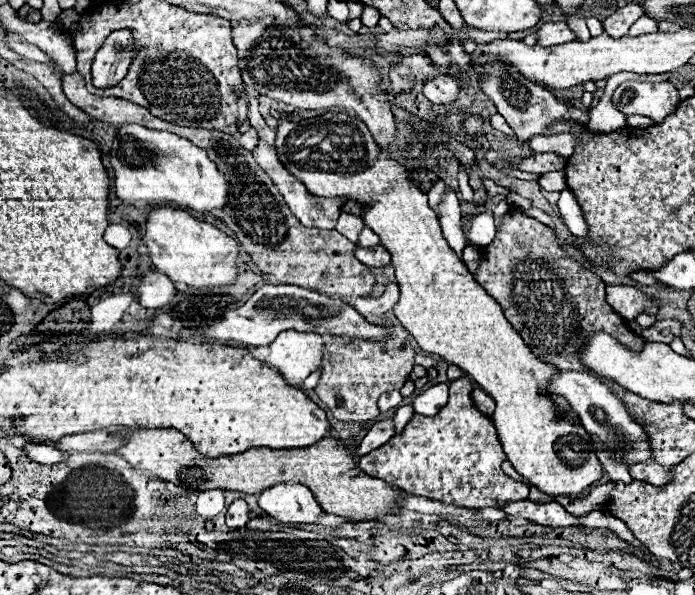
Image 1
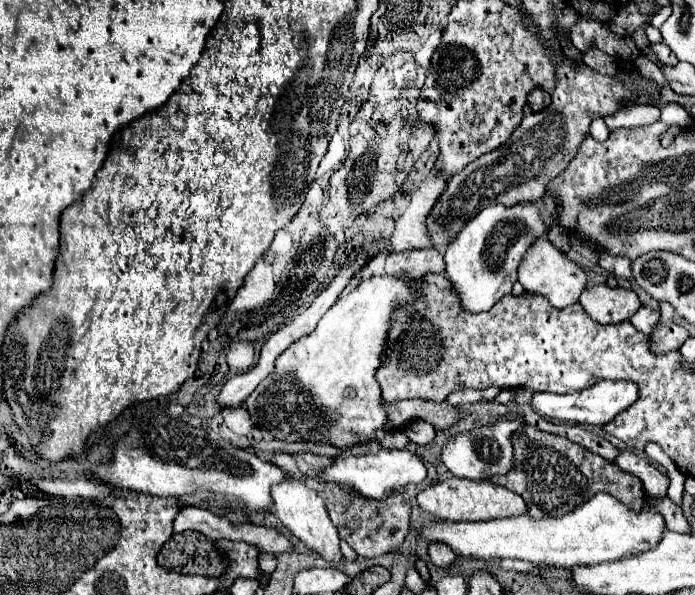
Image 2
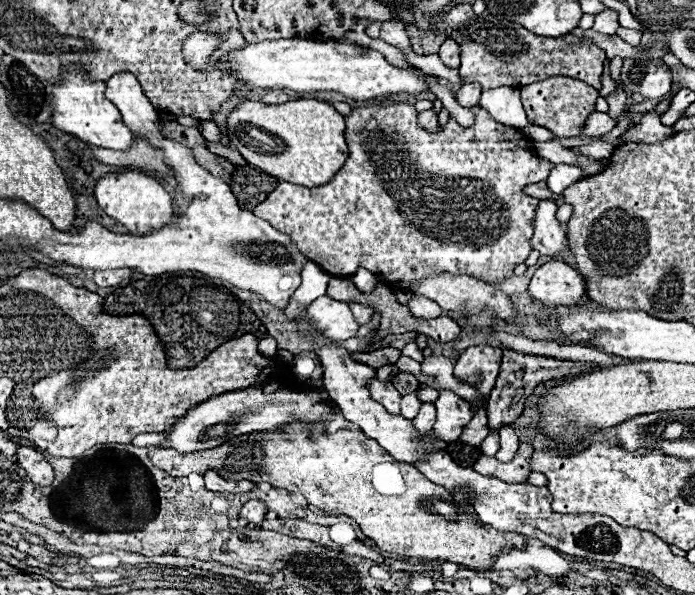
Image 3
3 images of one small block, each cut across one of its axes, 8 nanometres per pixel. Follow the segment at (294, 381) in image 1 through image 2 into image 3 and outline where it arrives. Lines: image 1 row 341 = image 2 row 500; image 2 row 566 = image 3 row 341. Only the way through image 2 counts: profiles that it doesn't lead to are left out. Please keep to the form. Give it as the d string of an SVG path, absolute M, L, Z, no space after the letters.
M324 294L306 308L306 316L312 318L314 326L322 336L332 342L342 342L354 338L360 324L354 320L348 302L334 300L332 296Z

